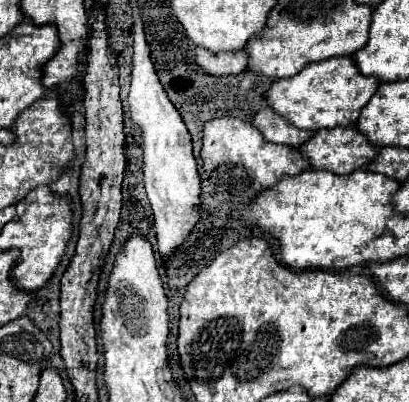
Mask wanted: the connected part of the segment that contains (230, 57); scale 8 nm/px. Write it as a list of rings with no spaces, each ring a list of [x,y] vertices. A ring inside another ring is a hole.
[[[196,48],[196,64],[202,66],[212,76],[230,76],[248,70],[248,52],[208,52],[204,48]]]

